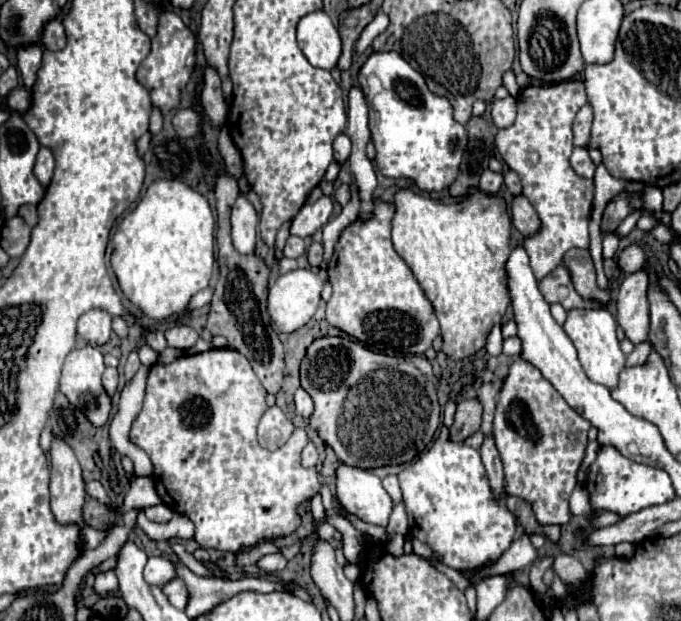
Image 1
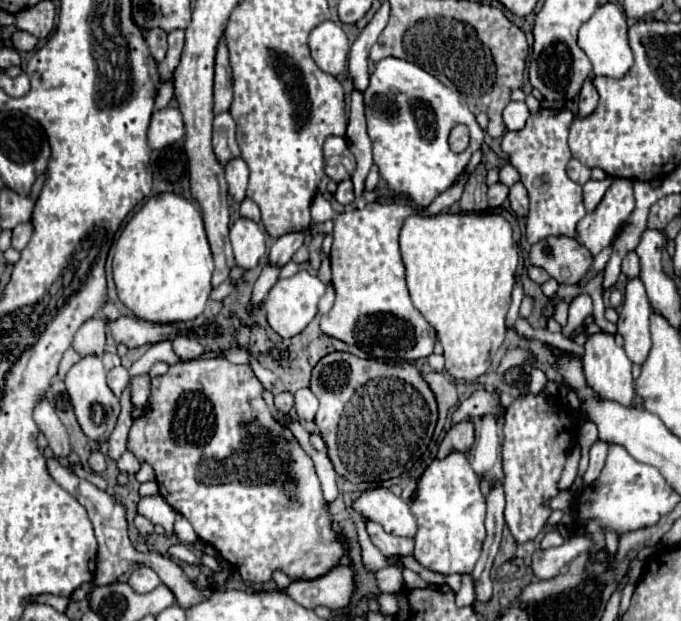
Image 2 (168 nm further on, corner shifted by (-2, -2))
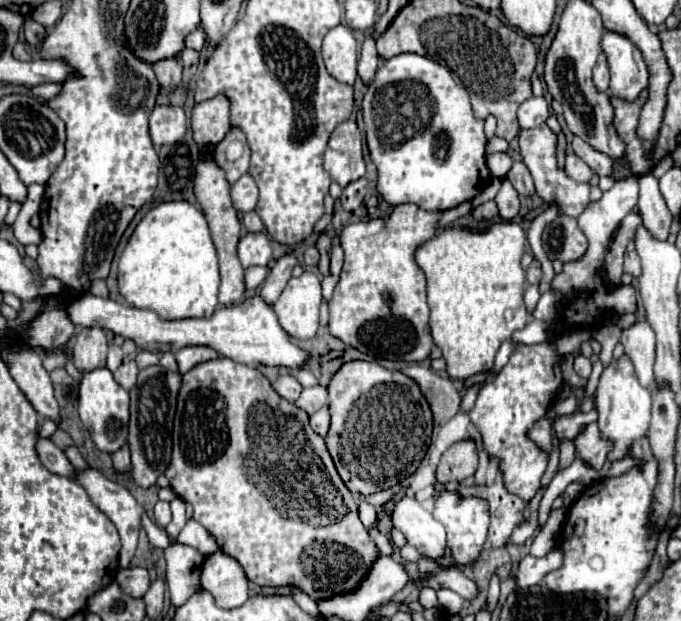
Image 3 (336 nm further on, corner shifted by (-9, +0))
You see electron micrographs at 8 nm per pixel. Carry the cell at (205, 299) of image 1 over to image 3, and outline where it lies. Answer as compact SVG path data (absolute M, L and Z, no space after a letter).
M252 266L252 268L248 268L248 270L244 272L244 286L246 286L248 290L260 288L260 284L262 284L264 278L266 278L266 274L268 274L268 268L262 268L262 266Z

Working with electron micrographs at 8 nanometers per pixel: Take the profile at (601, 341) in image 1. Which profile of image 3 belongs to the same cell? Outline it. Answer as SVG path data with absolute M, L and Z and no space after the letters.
M626 354L614 358L602 370L596 388L596 410L598 410L598 426L602 436L614 442L614 450L608 454L608 460L622 460L626 456L628 446L636 438L646 436L646 430L650 426L650 404L652 404L652 396L646 388L640 386L634 366Z

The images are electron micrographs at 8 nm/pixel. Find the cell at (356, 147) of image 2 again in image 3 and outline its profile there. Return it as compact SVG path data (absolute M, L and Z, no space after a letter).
M370 34L366 36L366 42L362 44L362 54L358 60L358 76L362 80L364 86L370 86L376 74L376 66L378 66L378 54L376 54L376 42L370 38Z

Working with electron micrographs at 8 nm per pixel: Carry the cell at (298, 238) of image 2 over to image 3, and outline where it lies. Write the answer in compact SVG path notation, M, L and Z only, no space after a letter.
M286 252L286 254L282 254L282 256L274 262L270 274L266 276L264 286L260 288L260 296L262 296L268 304L274 304L274 302L278 300L278 296L280 296L280 292L284 290L286 282L290 280L292 268L294 268L296 264L298 264L298 262L296 262L294 252Z

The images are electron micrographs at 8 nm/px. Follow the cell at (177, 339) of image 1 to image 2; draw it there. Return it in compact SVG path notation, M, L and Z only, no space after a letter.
M177 336L173 340L173 352L179 356L179 360L197 360L203 356L205 348L201 346L199 340L189 338L189 336Z

